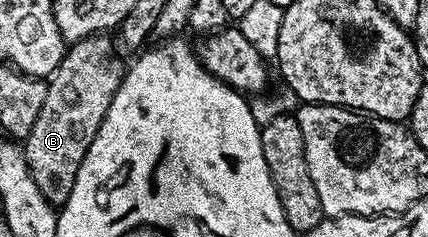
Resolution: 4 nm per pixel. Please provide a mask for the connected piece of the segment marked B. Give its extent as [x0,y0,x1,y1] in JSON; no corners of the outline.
[23,34,123,206]

